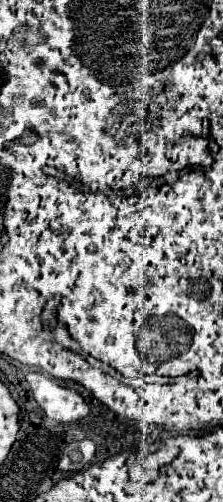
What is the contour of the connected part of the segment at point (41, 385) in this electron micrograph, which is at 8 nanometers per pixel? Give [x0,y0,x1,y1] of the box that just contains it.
[27,371,89,423]

